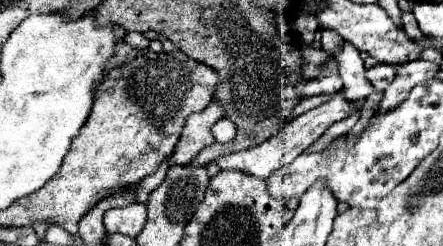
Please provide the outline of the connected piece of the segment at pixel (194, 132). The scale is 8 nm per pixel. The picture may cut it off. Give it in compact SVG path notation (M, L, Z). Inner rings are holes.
M214 100L200 114L188 116L188 120L184 124L184 130L182 130L182 138L176 144L176 150L174 150L172 158L168 158L170 166L174 166L174 164L180 164L180 166L188 164L188 162L192 162L192 158L196 158L200 154L202 148L214 144L210 128L212 128L212 124L220 116L224 116L222 106L218 102L214 102Z

